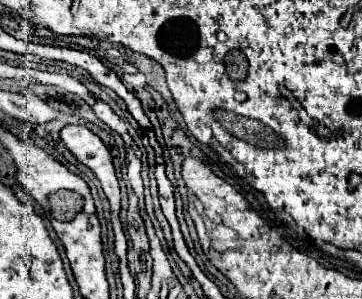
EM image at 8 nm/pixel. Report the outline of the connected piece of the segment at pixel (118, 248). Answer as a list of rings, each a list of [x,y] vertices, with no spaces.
[[[66,126],[60,136],[62,136],[62,142],[66,144],[66,148],[68,148],[84,166],[88,166],[88,168],[96,174],[96,178],[100,180],[100,184],[102,184],[102,188],[104,188],[104,194],[108,196],[110,208],[112,208],[112,224],[114,224],[114,234],[116,234],[114,252],[120,256],[120,272],[130,272],[130,270],[128,270],[128,258],[126,258],[128,240],[126,240],[126,236],[124,236],[124,232],[122,232],[122,224],[120,224],[120,218],[118,218],[118,214],[120,214],[120,200],[122,200],[122,198],[120,198],[120,186],[118,186],[118,178],[116,178],[116,172],[114,172],[114,164],[112,164],[112,156],[110,156],[108,146],[106,146],[92,130],[88,130],[86,126]]]

